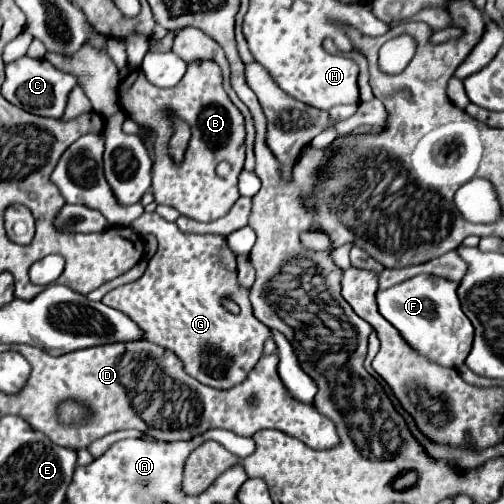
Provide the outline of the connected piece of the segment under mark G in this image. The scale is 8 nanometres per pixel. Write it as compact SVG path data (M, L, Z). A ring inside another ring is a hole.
M145 212L129 227L140 236L153 234L158 238L158 252L148 262L140 280L114 288L102 302L134 318L144 330L146 340L172 350L184 362L186 372L198 382L226 390L246 380L262 356L270 328L252 316L248 290L236 282L236 256L226 246L226 238L184 234L156 212ZM224 298L234 300L242 312L228 312L222 306ZM212 354L218 358L218 366L210 366Z

